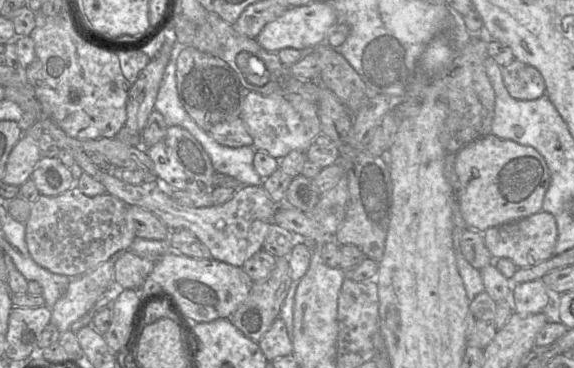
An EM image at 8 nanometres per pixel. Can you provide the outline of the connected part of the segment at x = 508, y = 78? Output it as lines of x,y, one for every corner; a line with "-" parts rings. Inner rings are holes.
514,59
501,68
503,84
516,100
535,100
545,95
546,88
539,71

